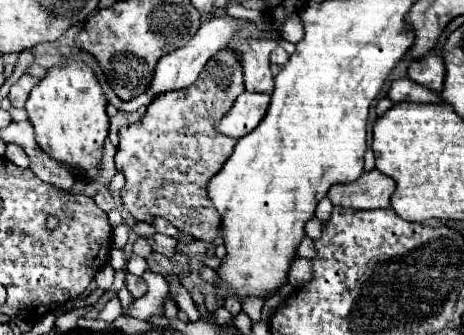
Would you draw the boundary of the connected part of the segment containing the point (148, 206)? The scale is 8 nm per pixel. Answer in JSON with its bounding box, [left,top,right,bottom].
[115,49,243,241]

